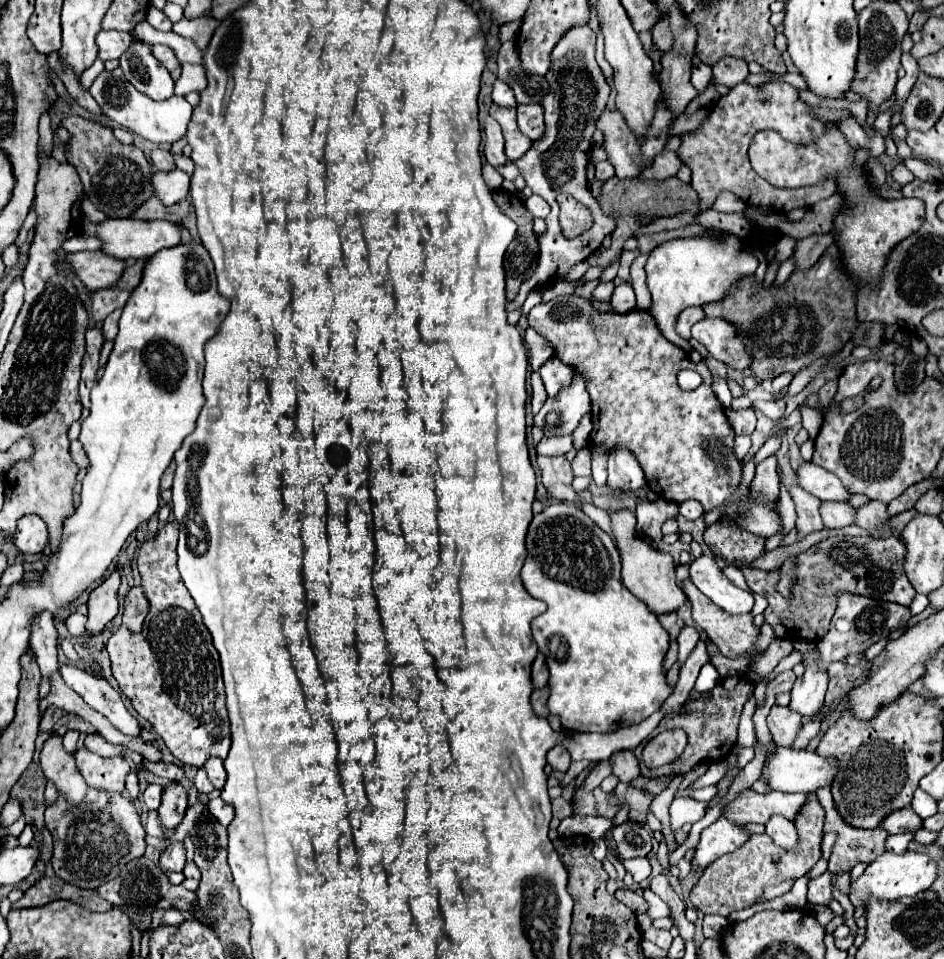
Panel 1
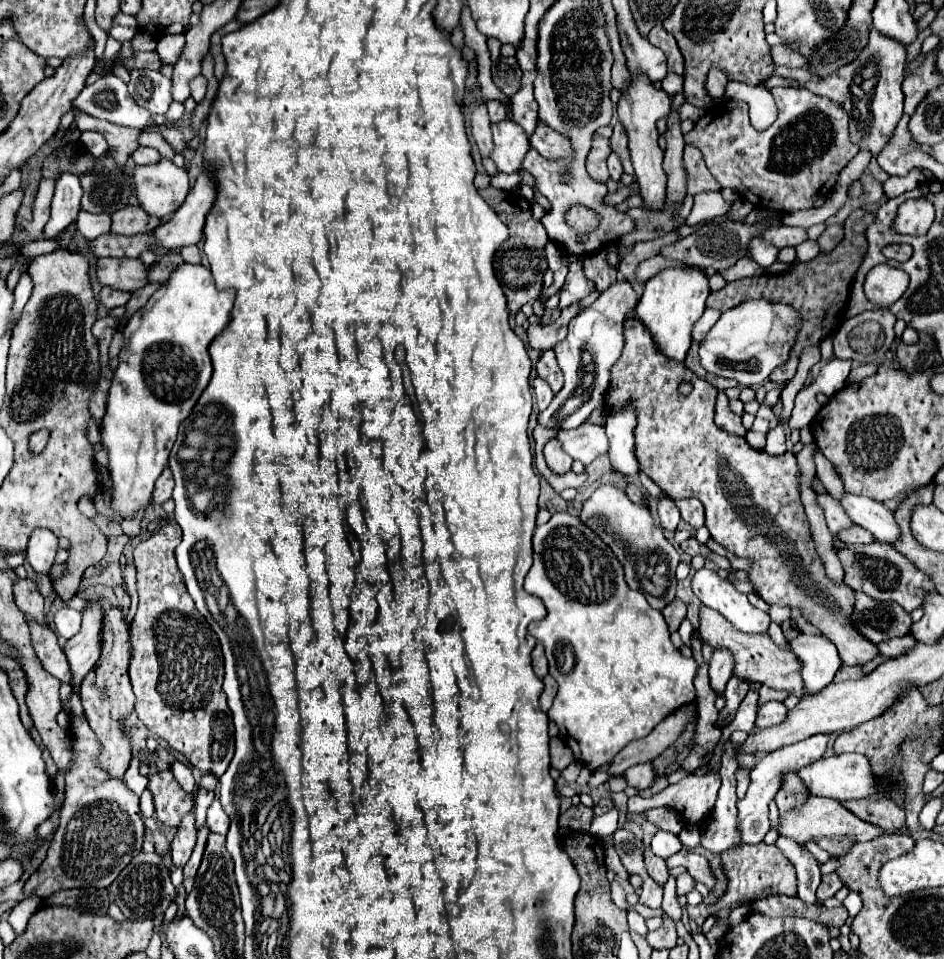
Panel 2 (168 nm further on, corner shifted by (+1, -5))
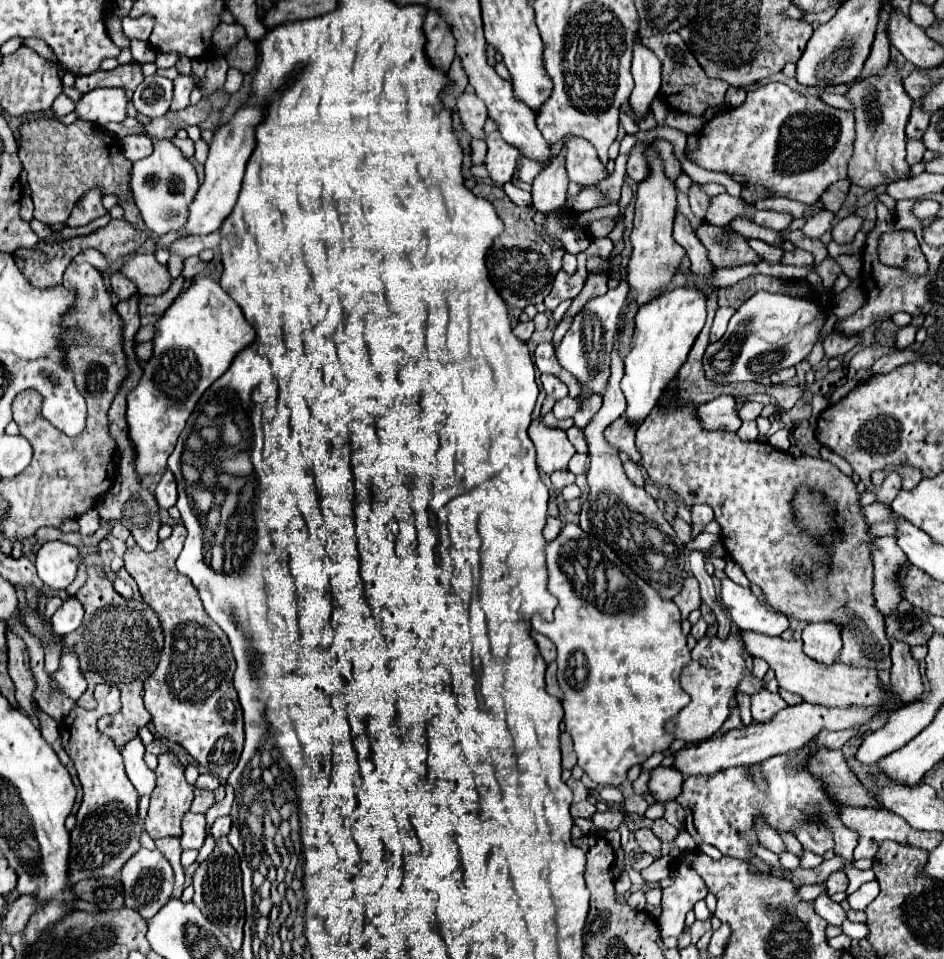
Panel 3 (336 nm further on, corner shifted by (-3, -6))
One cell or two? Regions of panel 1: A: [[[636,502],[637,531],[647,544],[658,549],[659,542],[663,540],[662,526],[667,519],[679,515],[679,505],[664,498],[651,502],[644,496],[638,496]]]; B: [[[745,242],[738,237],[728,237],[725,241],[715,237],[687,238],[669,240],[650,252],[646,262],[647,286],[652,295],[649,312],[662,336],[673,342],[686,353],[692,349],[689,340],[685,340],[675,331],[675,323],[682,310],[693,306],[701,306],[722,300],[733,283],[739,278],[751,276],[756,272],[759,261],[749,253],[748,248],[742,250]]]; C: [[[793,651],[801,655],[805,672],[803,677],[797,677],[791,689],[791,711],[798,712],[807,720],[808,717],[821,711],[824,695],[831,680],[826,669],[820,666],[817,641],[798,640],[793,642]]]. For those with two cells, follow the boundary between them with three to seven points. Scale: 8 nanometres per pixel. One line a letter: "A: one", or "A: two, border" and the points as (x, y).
A: one
B: one
C: one

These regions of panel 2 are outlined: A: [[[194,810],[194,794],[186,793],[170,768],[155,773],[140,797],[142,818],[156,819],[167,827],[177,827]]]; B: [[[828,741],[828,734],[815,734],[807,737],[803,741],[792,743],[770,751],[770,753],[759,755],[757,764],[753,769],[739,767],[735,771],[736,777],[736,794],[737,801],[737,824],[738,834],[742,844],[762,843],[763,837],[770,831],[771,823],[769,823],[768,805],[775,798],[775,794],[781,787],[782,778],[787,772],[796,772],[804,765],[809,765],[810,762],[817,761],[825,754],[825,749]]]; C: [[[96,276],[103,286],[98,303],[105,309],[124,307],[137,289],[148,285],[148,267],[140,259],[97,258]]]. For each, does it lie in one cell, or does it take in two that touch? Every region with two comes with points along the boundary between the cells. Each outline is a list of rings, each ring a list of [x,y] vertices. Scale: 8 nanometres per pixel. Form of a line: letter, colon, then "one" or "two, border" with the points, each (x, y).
A: two, border (146, 789), (152, 794), (156, 816)
B: two, border (751, 769), (745, 793), (738, 799)
C: two, border (103, 286), (110, 286), (132, 293)

